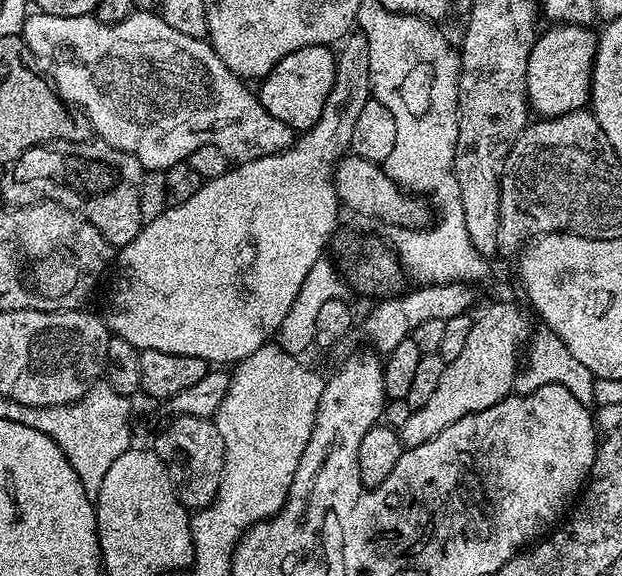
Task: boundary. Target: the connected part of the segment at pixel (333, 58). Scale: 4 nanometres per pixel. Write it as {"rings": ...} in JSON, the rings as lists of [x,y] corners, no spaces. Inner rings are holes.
{"rings":[[[328,45],[299,48],[293,54],[283,56],[283,60],[273,66],[272,72],[260,79],[261,103],[275,120],[283,120],[283,124],[297,132],[309,130],[319,120],[337,72],[337,54],[329,50],[332,49]]]}

